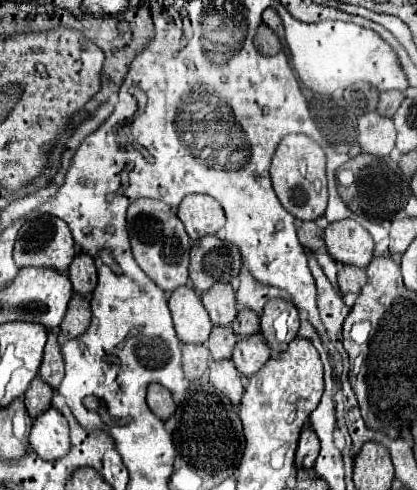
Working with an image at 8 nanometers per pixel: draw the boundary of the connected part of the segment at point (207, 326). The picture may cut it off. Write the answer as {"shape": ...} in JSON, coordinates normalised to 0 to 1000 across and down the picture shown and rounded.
{"shape":[[[446,580],[422,588],[403,616],[427,690],[446,702],[489,702],[504,686],[508,657],[480,604]]]}

